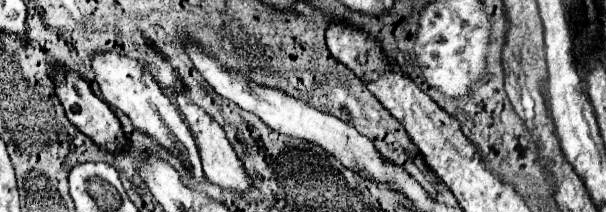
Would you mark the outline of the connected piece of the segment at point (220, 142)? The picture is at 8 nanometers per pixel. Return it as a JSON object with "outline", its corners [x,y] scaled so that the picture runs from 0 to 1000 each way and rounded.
{"outline":[[[304,443],[294,453],[294,500],[297,500],[297,528],[304,538],[304,566],[310,575],[317,632],[323,642],[323,679],[330,670],[330,745],[333,745],[333,783],[337,783],[337,821],[340,840],[350,858],[350,868],[360,868],[363,887],[370,896],[383,896],[389,915],[399,915],[399,906],[409,906],[413,896],[413,840],[399,783],[399,764],[393,755],[386,698],[380,689],[366,594],[347,557],[330,500],[317,491]]]}

